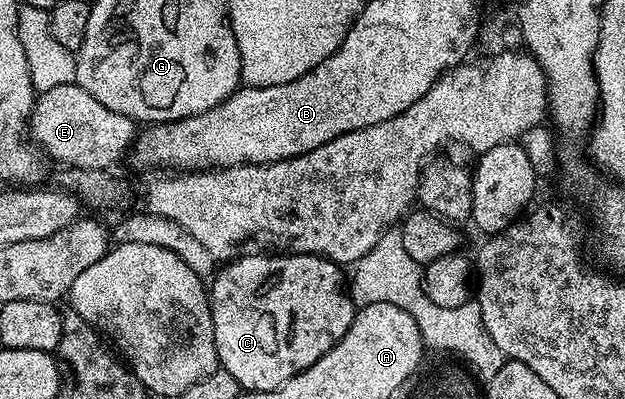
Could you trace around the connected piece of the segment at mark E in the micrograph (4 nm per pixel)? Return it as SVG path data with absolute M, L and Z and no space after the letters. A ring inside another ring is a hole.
M77 82L41 92L32 109L28 130L33 144L42 151L44 149L65 168L104 171L114 168L123 155L125 158L126 148L137 134L138 127L133 119L114 113L114 109L106 109L102 101L90 97L90 93Z

